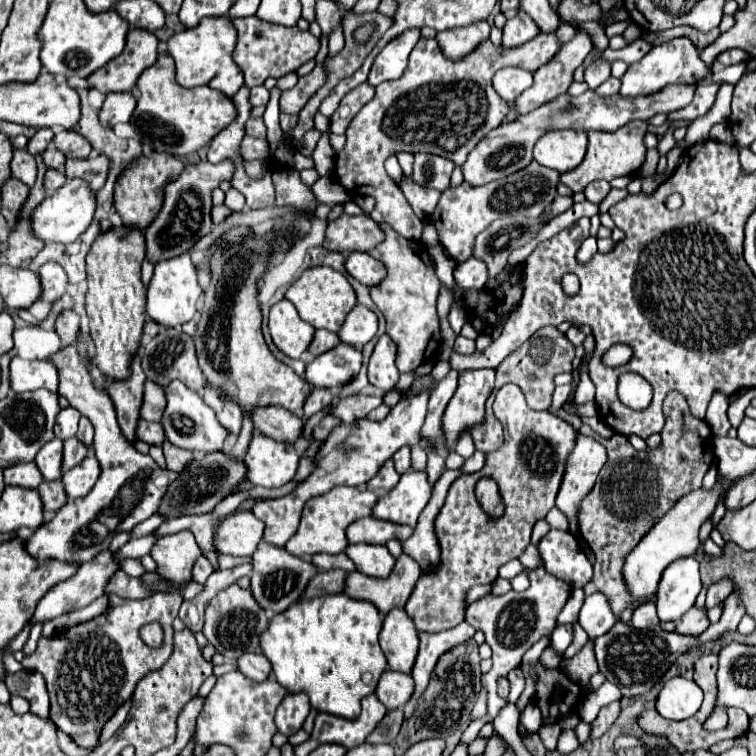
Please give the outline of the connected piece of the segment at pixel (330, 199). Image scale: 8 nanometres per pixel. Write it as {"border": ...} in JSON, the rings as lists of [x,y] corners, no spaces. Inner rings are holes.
{"border":[[[325,176],[325,178],[319,178],[319,180],[313,184],[311,190],[313,190],[313,194],[317,196],[319,202],[329,204],[329,206],[341,204],[341,202],[349,200],[347,190],[343,190],[343,186],[339,186],[339,182],[335,182],[335,180],[327,178],[327,176]]]}

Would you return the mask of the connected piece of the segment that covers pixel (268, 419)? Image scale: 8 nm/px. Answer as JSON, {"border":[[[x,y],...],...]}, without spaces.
{"border":[[[265,406],[253,410],[253,422],[261,434],[279,442],[295,444],[303,434],[303,420],[279,406]]]}

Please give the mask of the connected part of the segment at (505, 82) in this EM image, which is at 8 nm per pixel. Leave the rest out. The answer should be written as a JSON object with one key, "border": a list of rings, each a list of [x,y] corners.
{"border":[[[501,68],[493,76],[495,92],[507,102],[513,104],[515,98],[533,84],[533,74],[521,68]]]}

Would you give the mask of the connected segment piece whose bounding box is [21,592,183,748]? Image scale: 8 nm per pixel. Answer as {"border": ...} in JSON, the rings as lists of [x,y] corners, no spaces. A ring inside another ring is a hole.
{"border":[[[157,592],[143,600],[111,596],[109,610],[105,614],[73,626],[59,636],[39,638],[37,650],[23,658],[23,668],[41,672],[47,682],[51,698],[49,718],[59,730],[69,734],[77,746],[95,748],[105,722],[125,700],[131,698],[137,682],[147,672],[159,670],[167,662],[173,651],[174,629],[171,622],[177,618],[181,602],[183,598],[179,594],[165,592]],[[145,622],[159,622],[163,626],[165,638],[159,648],[151,648],[139,638],[139,628],[145,626]],[[63,640],[67,642],[67,650],[63,650]]]}

